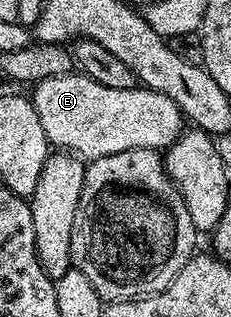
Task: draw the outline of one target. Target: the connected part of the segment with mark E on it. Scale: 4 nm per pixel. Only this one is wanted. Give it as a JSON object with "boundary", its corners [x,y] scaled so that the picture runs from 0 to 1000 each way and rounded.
{"boundary":[[[351,233],[212,240],[139,278],[156,360],[190,397],[203,445],[238,470],[281,473],[385,511],[468,486],[519,486],[576,467],[714,473],[797,413],[797,363],[723,300],[619,271],[485,284]]]}

